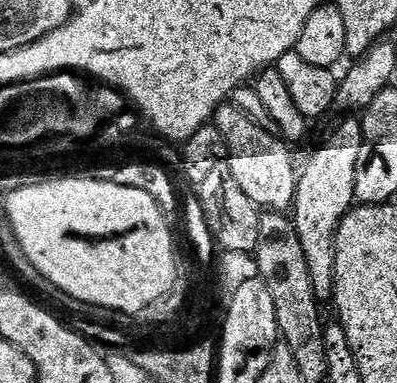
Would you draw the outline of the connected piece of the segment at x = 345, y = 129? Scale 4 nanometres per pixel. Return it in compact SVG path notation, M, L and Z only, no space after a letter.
M357 118L346 119L334 131L334 136L327 141L326 147L322 147L310 159L306 168L301 168L298 177L298 191L294 195L292 218L294 228L300 237L300 245L304 245L304 261L308 261L308 277L312 277L312 285L316 297L320 301L326 301L334 294L334 274L336 273L336 249L334 238L338 236L338 226L343 217L355 206L354 186L356 185L356 165L360 157L360 145L362 144L362 124Z

